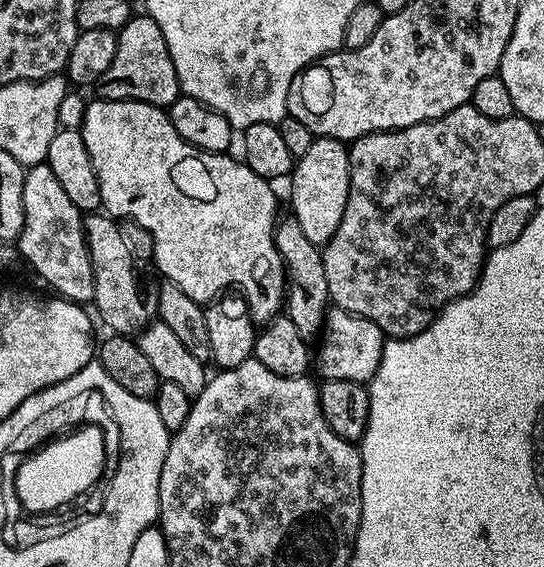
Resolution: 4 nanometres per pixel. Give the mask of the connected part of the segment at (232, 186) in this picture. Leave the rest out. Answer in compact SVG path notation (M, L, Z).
M93 99L84 109L84 120L80 123L79 131L82 134L82 142L86 142L86 154L90 154L90 162L94 166L94 174L98 178L98 190L100 191L100 202L103 211L113 218L125 216L128 220L133 220L140 228L148 231L148 236L152 239L152 256L156 259L156 268L164 275L163 279L169 284L178 286L178 290L183 290L190 294L202 306L215 301L221 294L227 293L237 284L239 291L245 300L248 301L248 311L252 313L252 319L257 325L263 326L281 311L284 294L286 291L286 281L284 278L284 259L278 254L276 249L276 192L269 181L264 180L250 166L245 164L243 159L232 157L232 154L222 152L203 152L201 148L195 148L192 144L187 144L181 136L174 130L170 122L167 111L163 108L155 108L153 104L146 102L134 102L133 100L101 100Z

